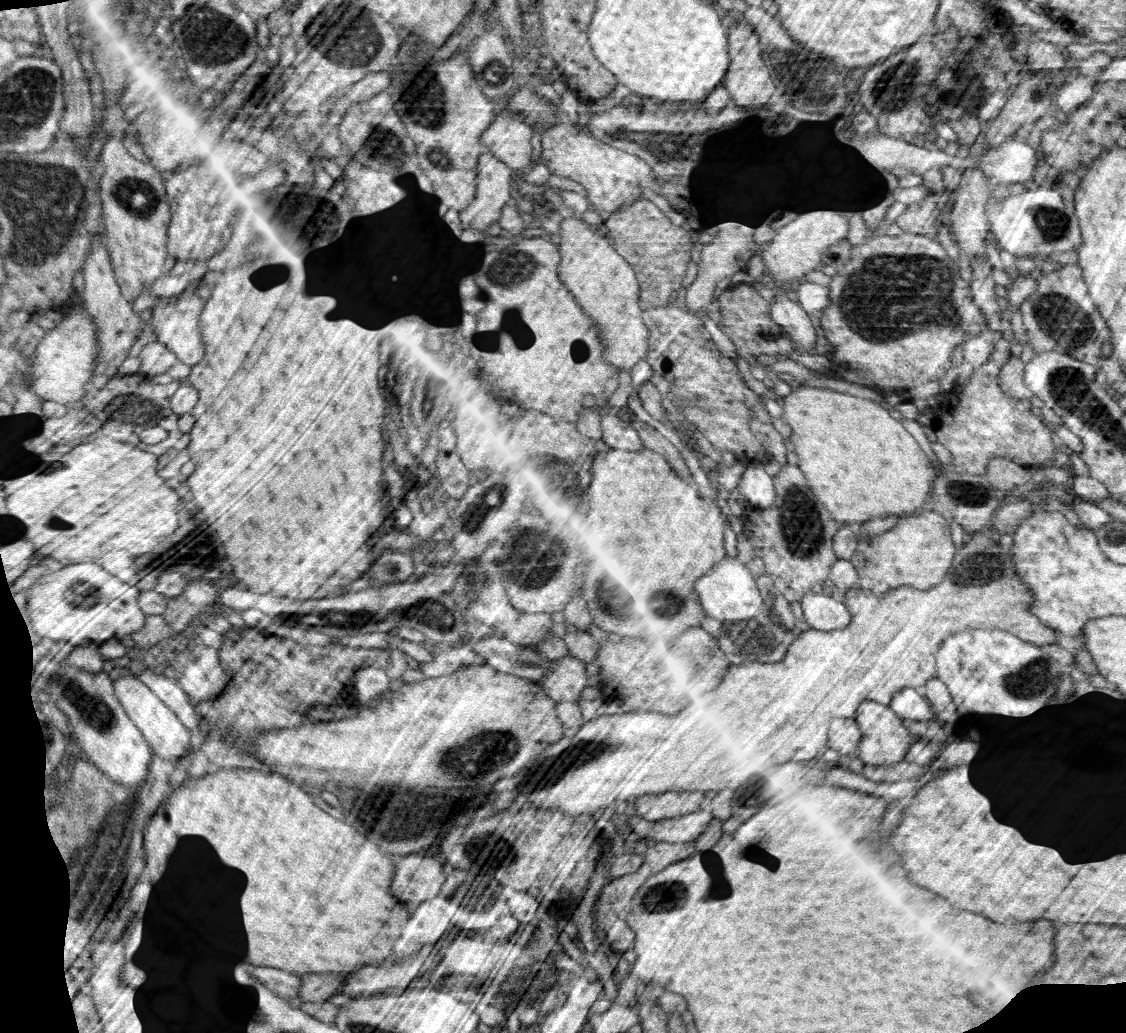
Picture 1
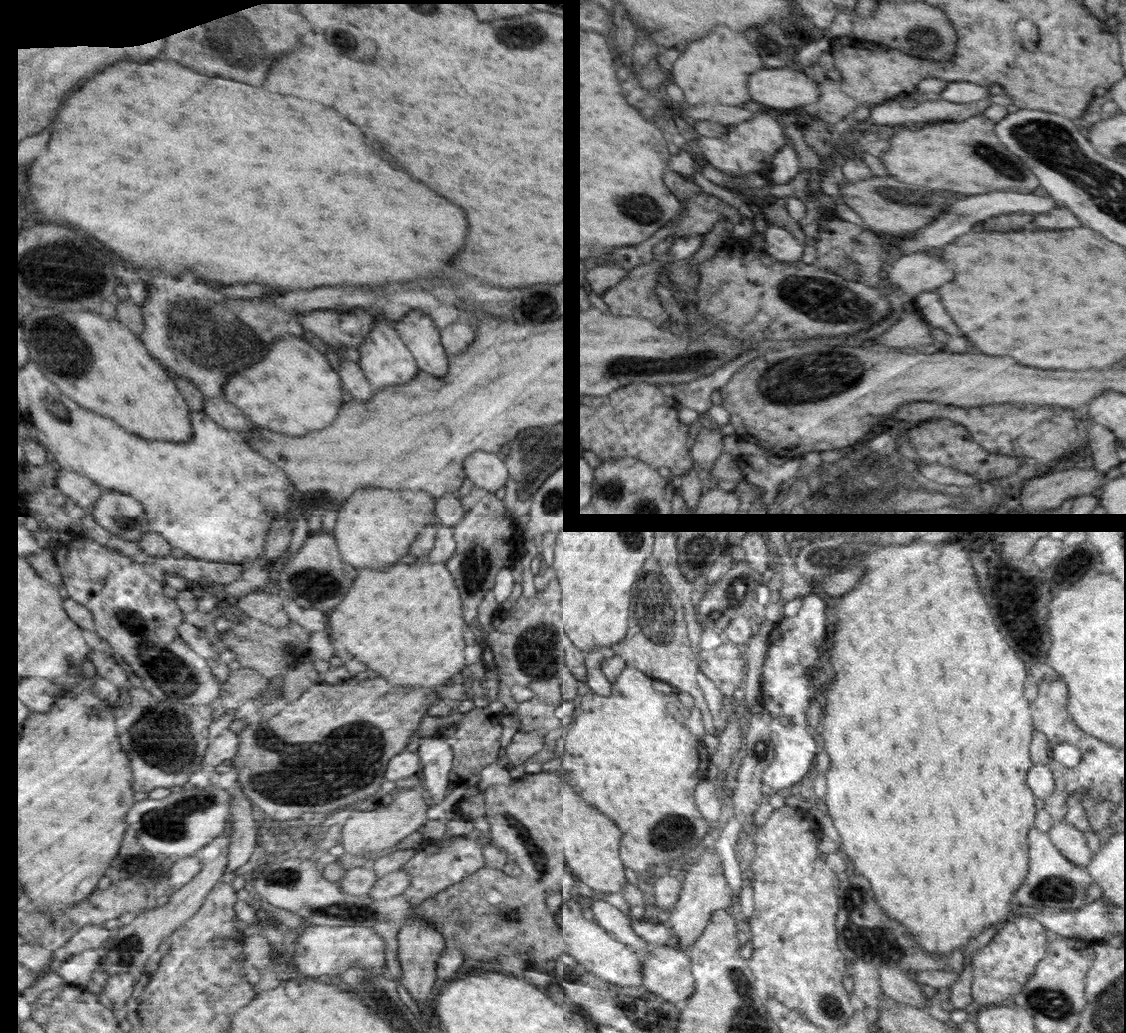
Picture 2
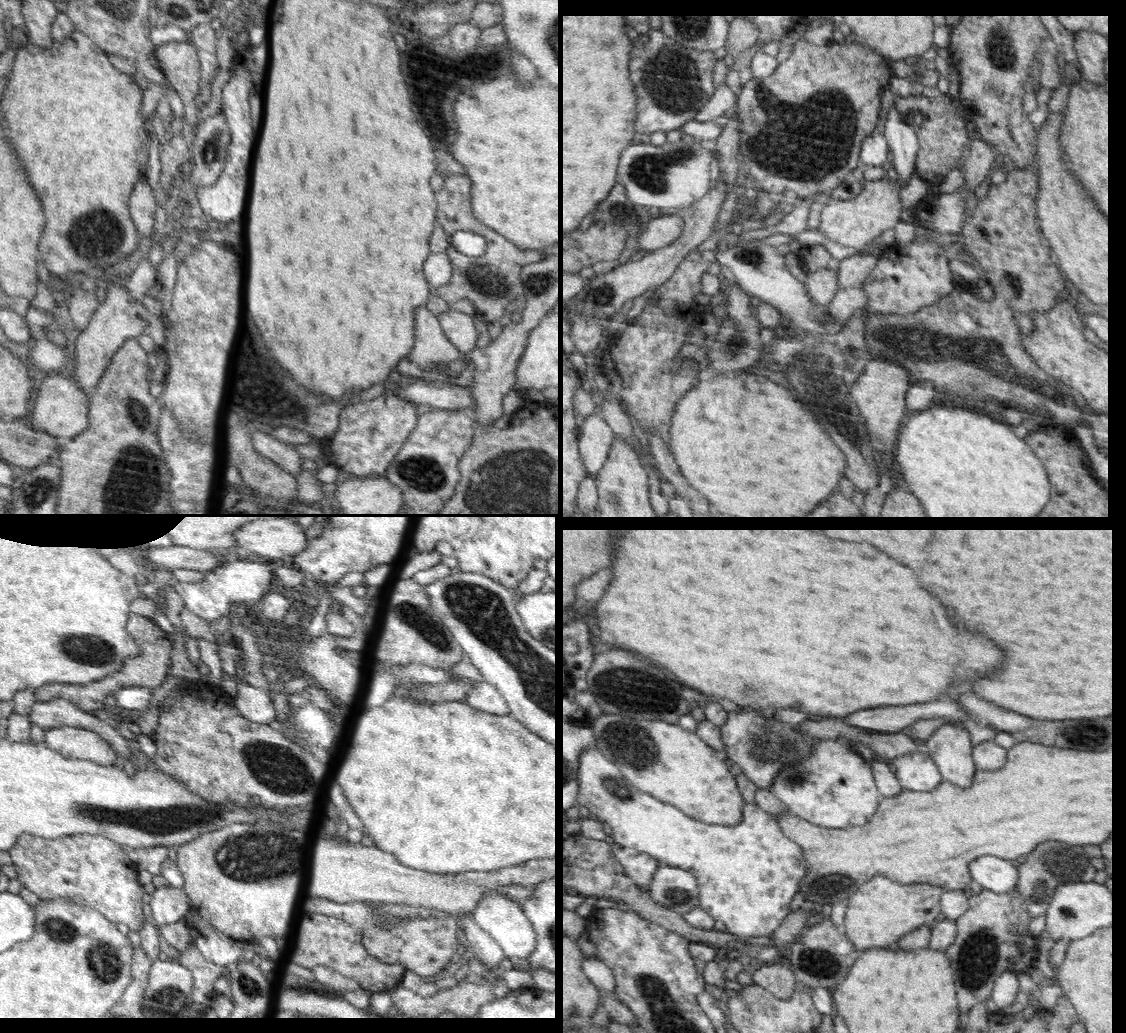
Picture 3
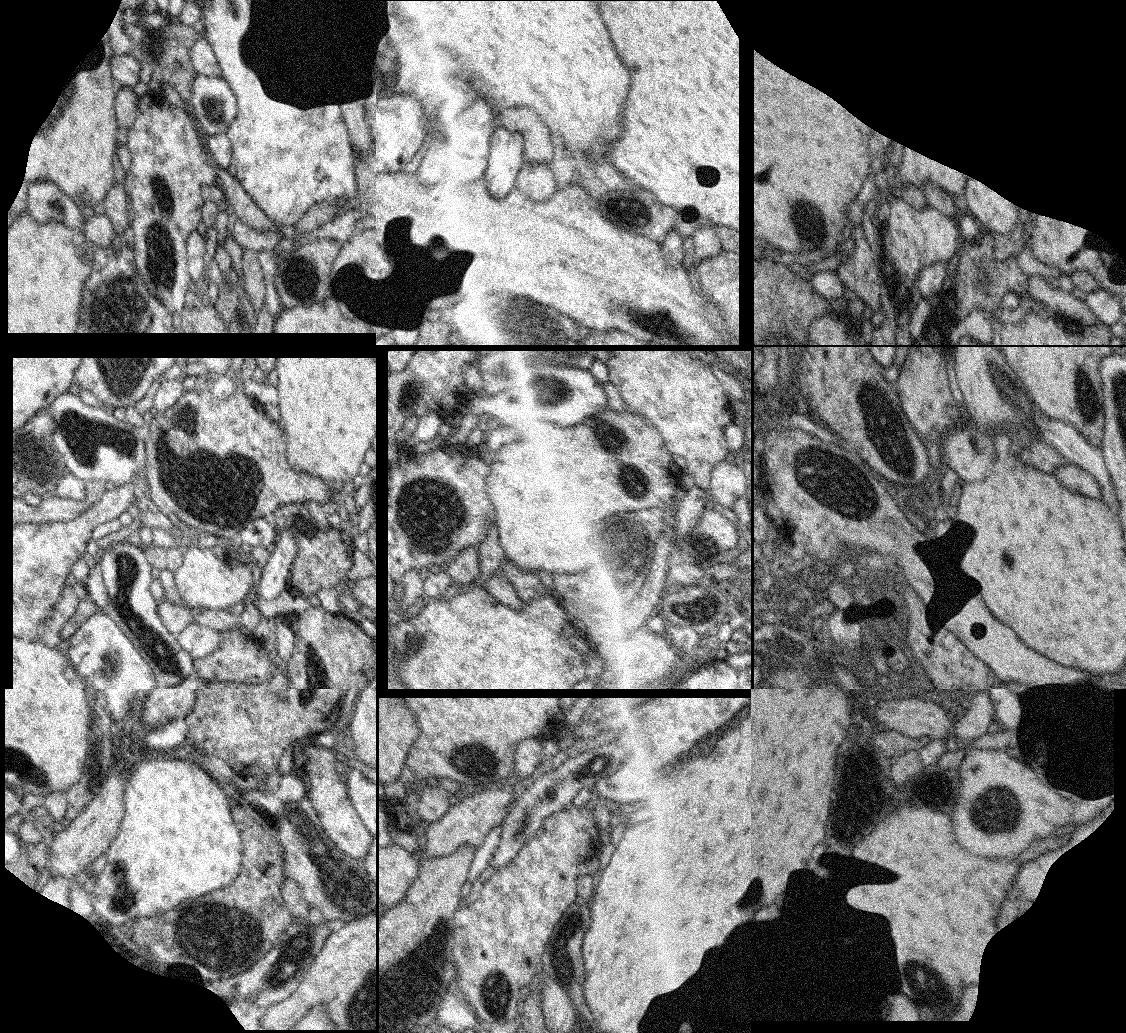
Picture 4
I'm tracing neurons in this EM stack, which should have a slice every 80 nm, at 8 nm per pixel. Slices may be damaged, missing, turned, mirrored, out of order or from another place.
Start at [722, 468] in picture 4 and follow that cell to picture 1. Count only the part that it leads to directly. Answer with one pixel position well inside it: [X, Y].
[565, 680]

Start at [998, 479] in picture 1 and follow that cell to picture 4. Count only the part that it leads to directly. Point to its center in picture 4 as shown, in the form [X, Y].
[255, 281]

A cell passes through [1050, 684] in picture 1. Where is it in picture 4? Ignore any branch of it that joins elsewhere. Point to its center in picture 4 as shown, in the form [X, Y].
[386, 136]

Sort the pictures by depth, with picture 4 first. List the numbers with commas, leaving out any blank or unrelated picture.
4, 2, 3, 1

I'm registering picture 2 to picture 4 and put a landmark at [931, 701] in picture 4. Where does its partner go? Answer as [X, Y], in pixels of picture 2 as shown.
[1051, 474]

